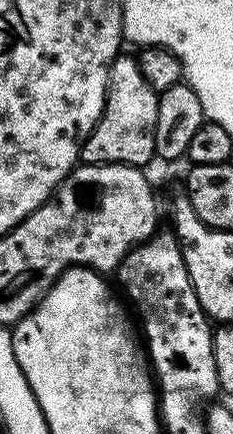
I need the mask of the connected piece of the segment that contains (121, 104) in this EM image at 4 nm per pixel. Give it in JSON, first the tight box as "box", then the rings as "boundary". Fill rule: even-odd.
{"box":[81,53,159,167],"boundary":[[[119,53],[110,66],[110,86],[106,90],[106,107],[94,131],[82,143],[81,161],[86,164],[119,162],[125,166],[149,167],[156,155],[156,112],[159,91],[144,80],[137,57]]]}

